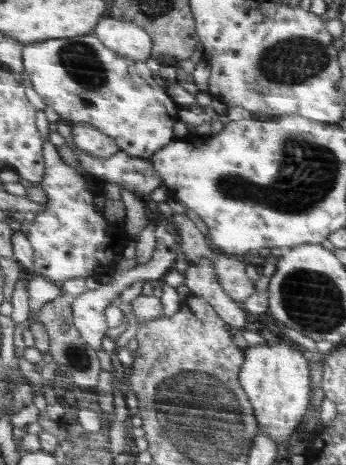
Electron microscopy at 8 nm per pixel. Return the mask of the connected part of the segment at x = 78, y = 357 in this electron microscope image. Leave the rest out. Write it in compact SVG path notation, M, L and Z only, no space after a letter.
M67 295L61 296L41 310L39 320L43 323L51 339L50 352L55 356L55 362L59 364L62 371L70 375L77 386L83 389L96 390L100 384L100 374L102 374L102 364L98 350L92 347L83 337L81 330L76 326L74 307Z

